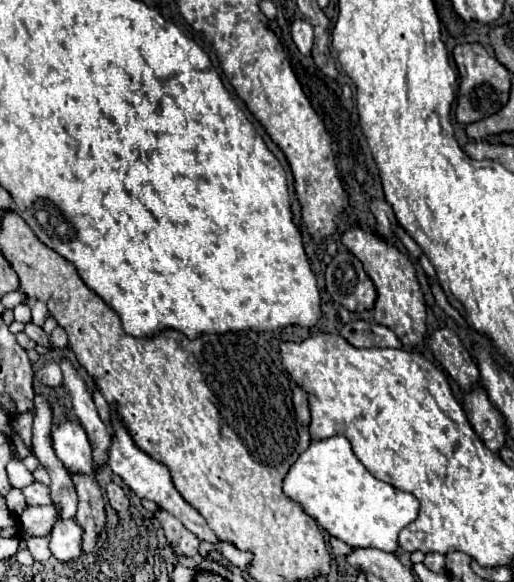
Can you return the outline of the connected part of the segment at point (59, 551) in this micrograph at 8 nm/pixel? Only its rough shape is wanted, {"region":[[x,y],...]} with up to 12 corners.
{"region":[[58,520],[50,552],[60,562],[82,554],[82,530],[74,520]]}

